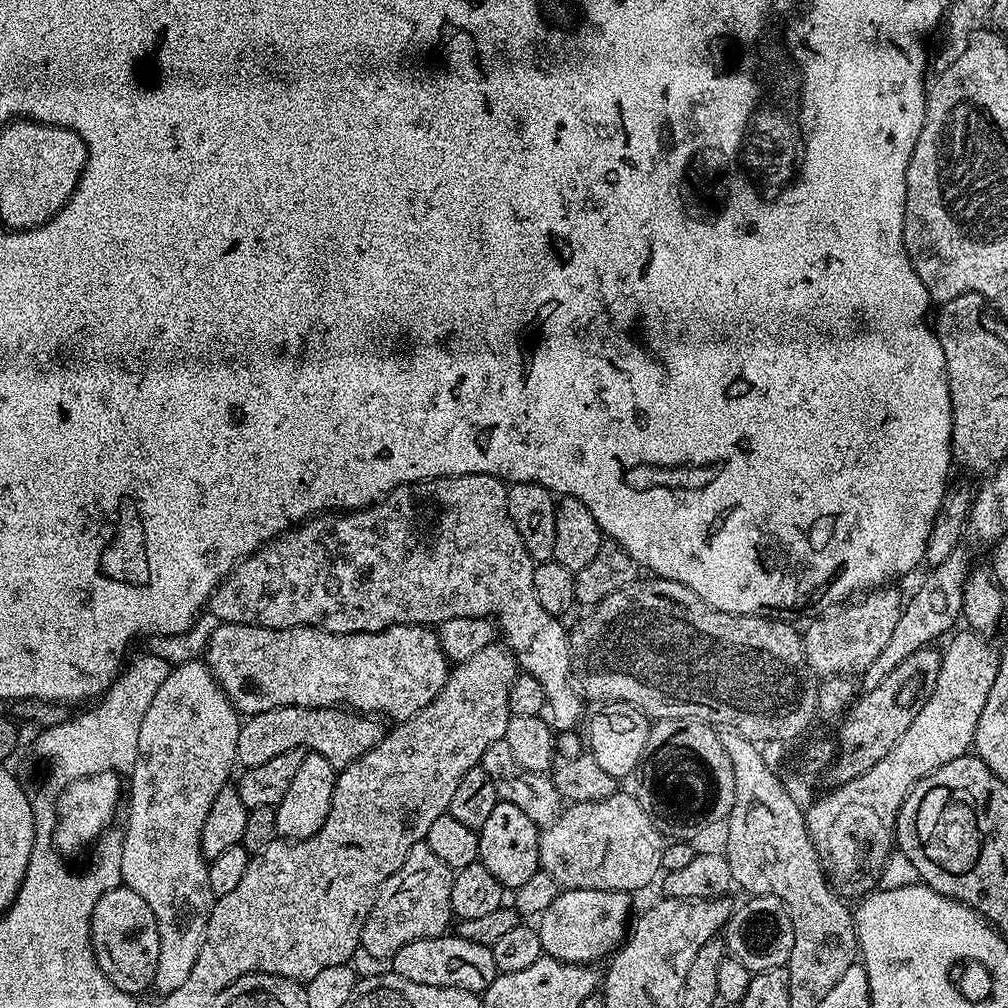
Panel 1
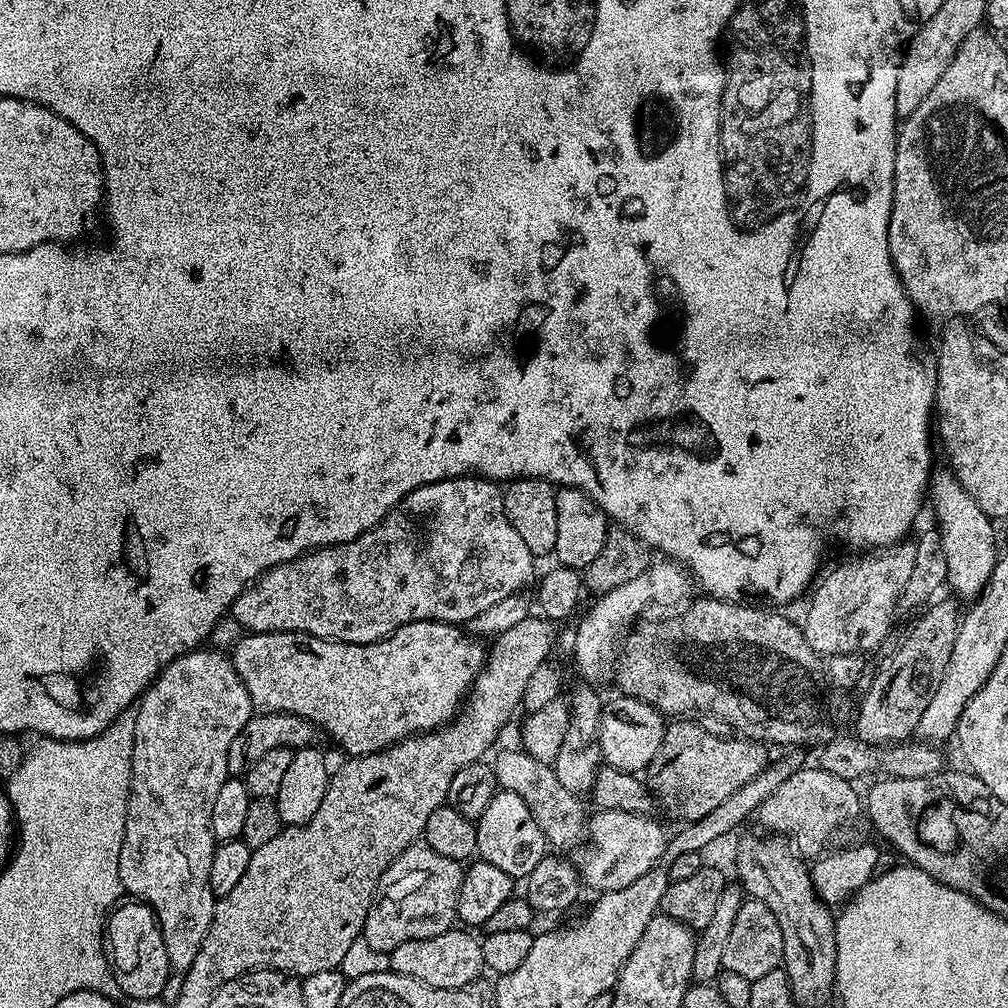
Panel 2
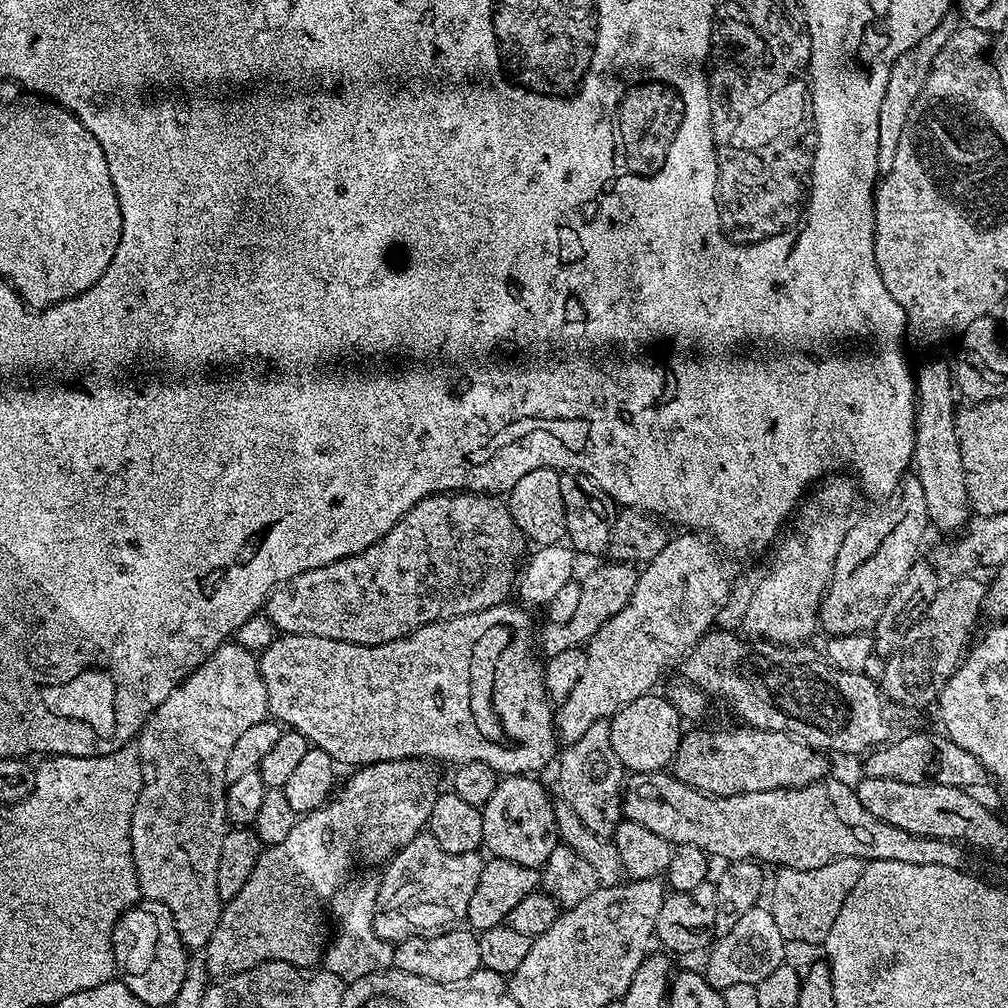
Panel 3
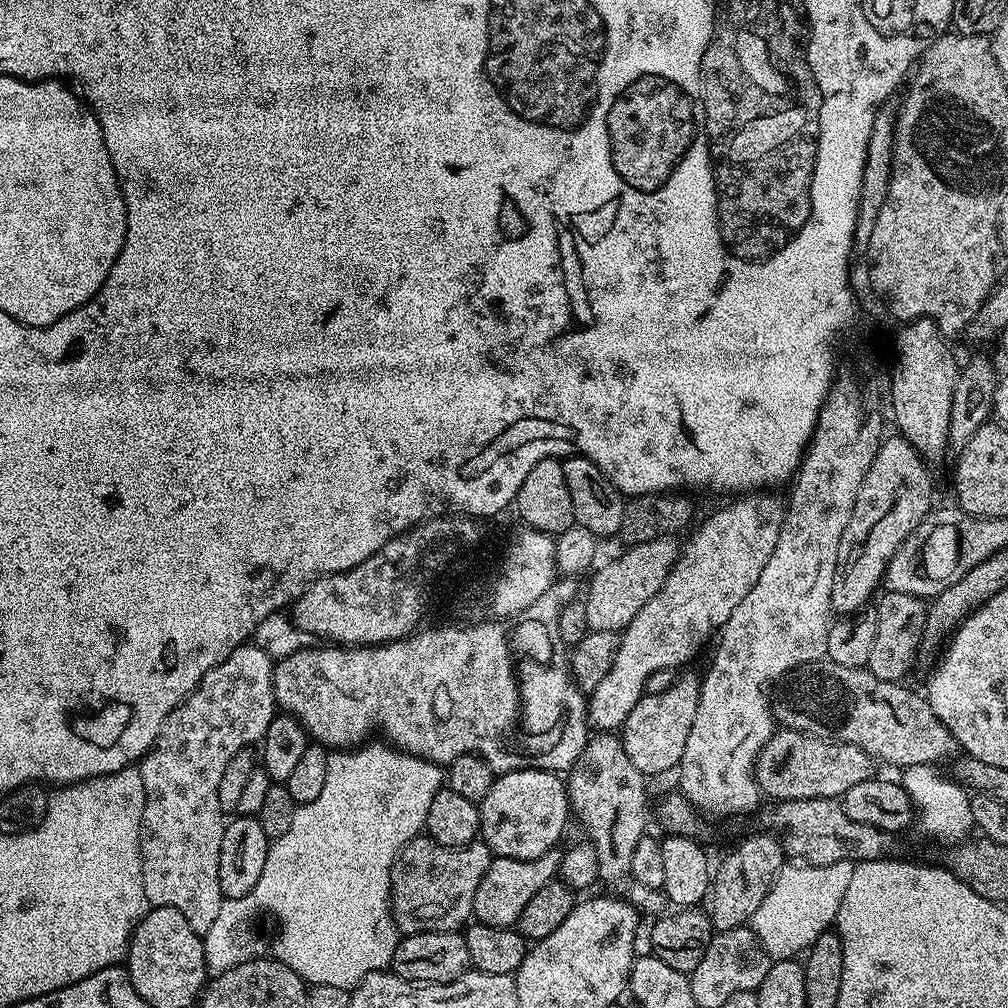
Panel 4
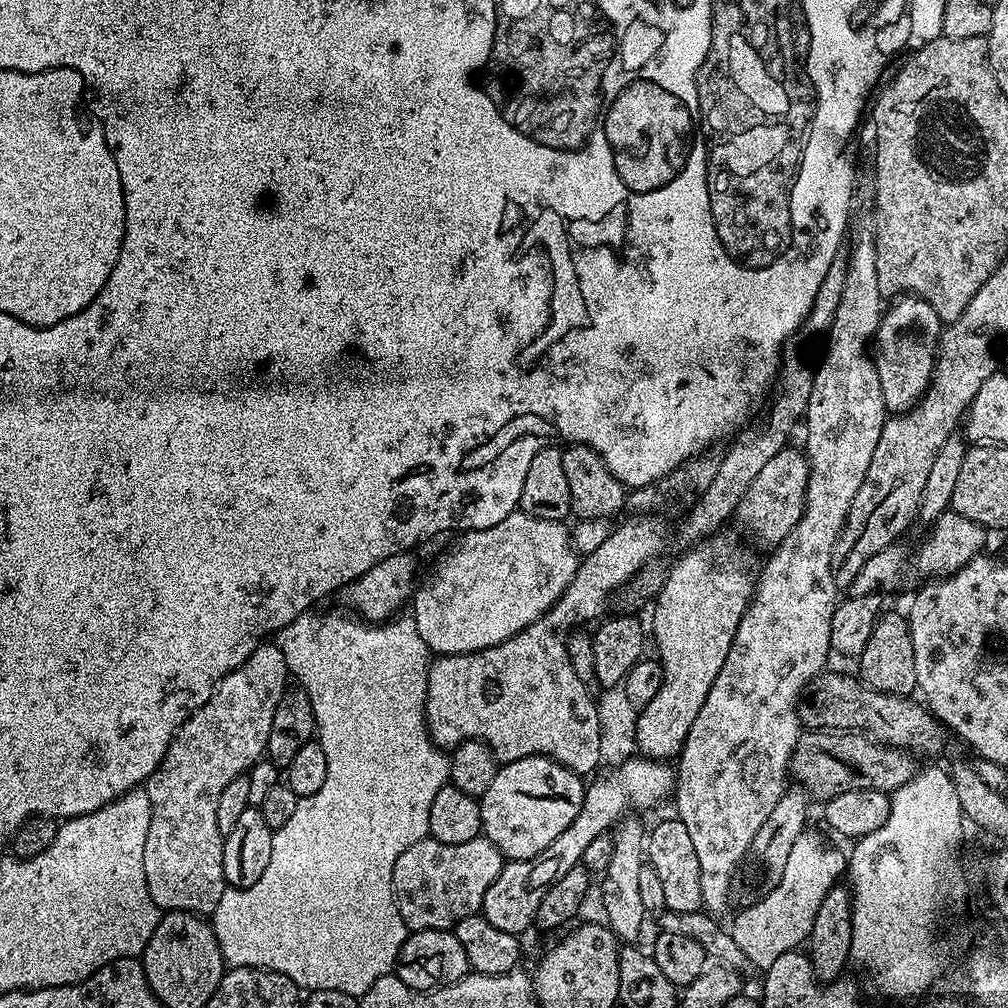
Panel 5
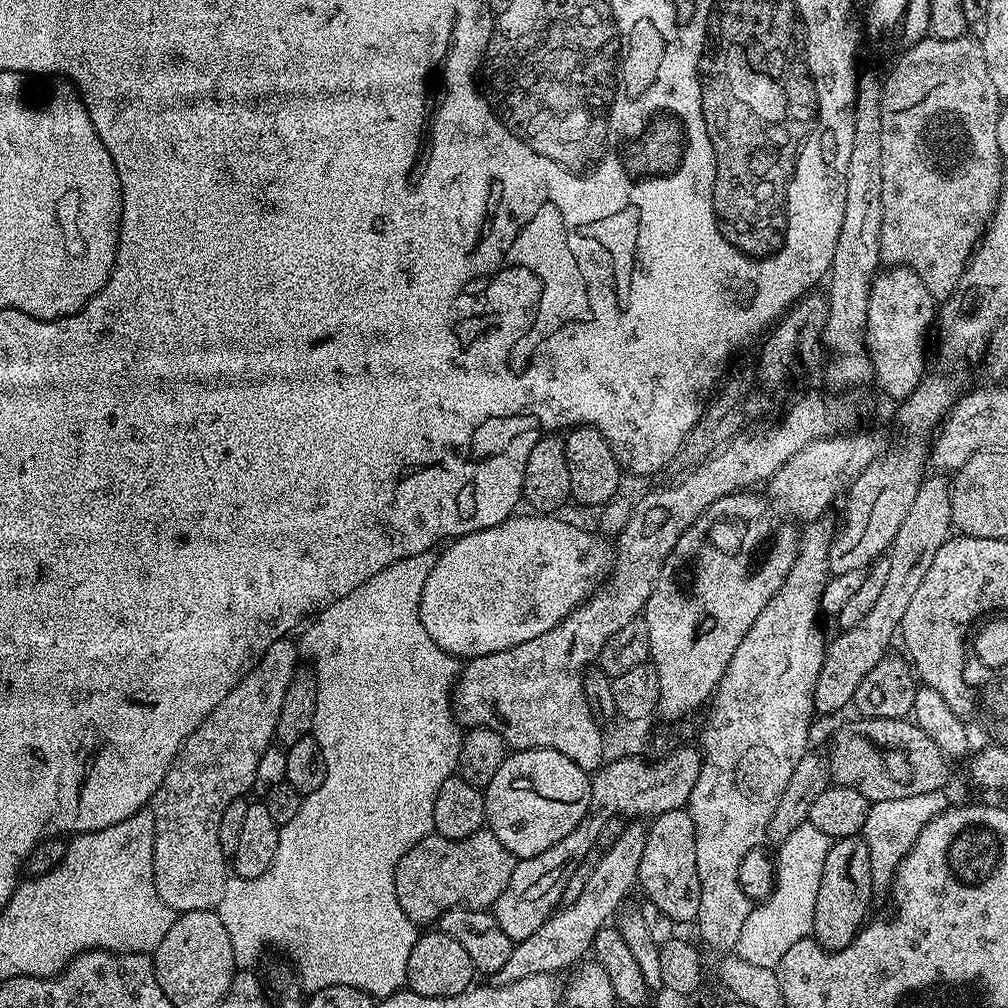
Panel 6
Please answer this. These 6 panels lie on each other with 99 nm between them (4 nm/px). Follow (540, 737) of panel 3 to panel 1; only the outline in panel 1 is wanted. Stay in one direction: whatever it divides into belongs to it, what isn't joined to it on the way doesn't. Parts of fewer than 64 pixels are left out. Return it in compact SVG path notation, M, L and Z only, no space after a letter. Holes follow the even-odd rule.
M222 622L214 634L210 634L202 660L230 703L245 717L291 704L303 708L347 705L354 712L389 716L392 722L399 722L418 714L422 706L430 703L438 690L442 690L450 671L450 662L444 656L440 639L431 627L422 624L396 624L381 632L334 634L323 632L321 628L263 628Z

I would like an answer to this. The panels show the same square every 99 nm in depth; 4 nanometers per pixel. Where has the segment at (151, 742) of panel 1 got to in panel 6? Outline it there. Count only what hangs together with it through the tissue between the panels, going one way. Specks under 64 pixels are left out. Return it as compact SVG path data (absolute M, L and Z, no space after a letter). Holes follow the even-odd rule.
M285 638L274 642L270 646L270 650L266 650L266 654L262 654L262 658L258 663L245 674L242 682L238 682L238 686L200 723L198 730L194 730L194 734L190 734L190 738L186 738L186 742L180 747L180 752L170 766L170 770L166 774L162 786L156 791L155 796L152 797L150 807L154 814L154 830L156 831L156 841L154 842L154 886L158 890L158 898L162 898L162 902L166 906L170 906L173 913L193 912L194 910L215 910L222 902L222 890L226 890L230 868L226 863L226 853L224 853L222 846L218 842L218 826L222 822L222 814L226 810L226 806L230 806L230 802L247 797L249 795L248 791L250 793L253 791L256 783L256 775L258 774L258 758L262 758L262 754L266 754L266 750L273 747L278 714L282 710L282 698L286 698L286 690L290 686L290 682L296 677L298 671L298 665L296 665L296 660L298 661L298 648L293 641L292 644L290 641L291 639Z

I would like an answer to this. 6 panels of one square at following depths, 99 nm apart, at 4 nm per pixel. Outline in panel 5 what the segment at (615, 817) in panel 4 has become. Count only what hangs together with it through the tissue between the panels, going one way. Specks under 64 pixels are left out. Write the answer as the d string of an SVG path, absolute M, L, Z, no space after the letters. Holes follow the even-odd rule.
M625 818L616 825L611 833L614 838L614 858L604 880L600 884L600 904L604 907L603 919L612 933L624 942L636 942L644 928L646 913L642 906L642 897L638 895L638 870L646 867L646 828L639 824L639 819Z

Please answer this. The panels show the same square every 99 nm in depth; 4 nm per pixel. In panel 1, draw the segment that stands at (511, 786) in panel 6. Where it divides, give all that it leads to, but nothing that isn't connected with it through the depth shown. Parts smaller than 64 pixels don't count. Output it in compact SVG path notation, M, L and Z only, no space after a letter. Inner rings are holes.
M497 802L494 811L490 814L490 818L486 818L486 822L479 828L480 834L480 858L479 863L486 866L486 870L490 870L490 874L494 874L494 878L498 878L498 882L504 885L505 889L515 890L522 886L522 882L527 882L535 872L541 871L540 866L540 833L541 829L530 818L526 818L526 814L522 814L522 810L518 810L518 806L513 804L505 804Z

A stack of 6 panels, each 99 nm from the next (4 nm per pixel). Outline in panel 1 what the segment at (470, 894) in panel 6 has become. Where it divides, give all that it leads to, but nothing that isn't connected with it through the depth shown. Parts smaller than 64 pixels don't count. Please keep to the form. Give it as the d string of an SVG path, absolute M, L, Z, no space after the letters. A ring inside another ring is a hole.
M421 842L410 850L406 862L376 893L374 906L366 914L366 922L362 926L360 947L370 954L390 958L402 946L422 938L443 936L449 931L448 923L454 917L450 906L450 886L454 872Z

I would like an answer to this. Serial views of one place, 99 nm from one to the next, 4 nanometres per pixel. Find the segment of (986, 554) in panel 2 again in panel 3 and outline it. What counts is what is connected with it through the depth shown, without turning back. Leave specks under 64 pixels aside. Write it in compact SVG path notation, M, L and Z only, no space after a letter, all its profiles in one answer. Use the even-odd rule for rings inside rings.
M942 361L924 364L914 376L916 382L916 437L914 438L914 479L926 494L929 525L941 528L944 534L956 534L970 519L966 490L966 474L962 466L962 450L956 433L957 397L954 395L954 372Z

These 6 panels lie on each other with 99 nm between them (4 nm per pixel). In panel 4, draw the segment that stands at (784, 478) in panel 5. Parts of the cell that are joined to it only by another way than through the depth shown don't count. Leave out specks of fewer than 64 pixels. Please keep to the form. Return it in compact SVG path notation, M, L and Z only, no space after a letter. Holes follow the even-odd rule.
M757 490L751 494L741 495L733 504L728 504L725 508L717 510L713 516L708 516L700 525L695 525L696 533L688 540L688 545L685 543L680 550L680 556L674 562L674 566L670 570L670 574L666 578L666 582L662 586L662 590L658 590L658 594L654 598L650 598L650 602L646 602L646 606L642 606L642 610L638 610L638 614L634 614L624 631L619 633L618 647L616 657L612 663L611 670L606 674L606 678L602 678L602 682L598 682L596 689L587 697L588 718L591 727L596 730L616 730L626 722L626 718L630 714L630 710L634 710L634 706L644 695L644 687L646 686L646 678L650 678L650 674L654 674L654 670L666 670L667 668L676 670L679 669L679 664L684 664L704 643L708 640L708 635L715 633L723 628L726 618L730 618L730 614L734 614L734 609L738 606L738 602L742 602L742 598L746 598L746 594L750 594L750 590L754 590L754 582L758 582L758 577L762 575L762 570L766 570L766 562L770 558L770 554L774 554L774 546L778 546L778 534L780 527L784 521L784 513L786 504L783 499L779 500L776 497L777 493L772 490Z

